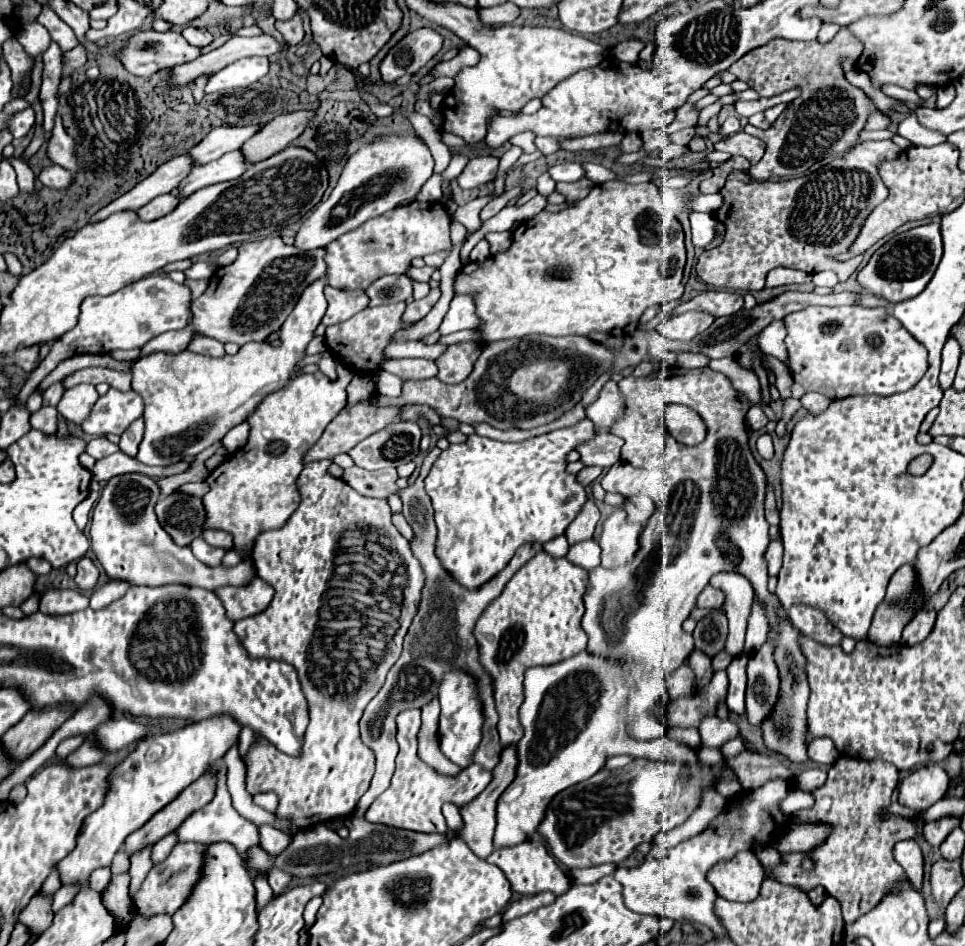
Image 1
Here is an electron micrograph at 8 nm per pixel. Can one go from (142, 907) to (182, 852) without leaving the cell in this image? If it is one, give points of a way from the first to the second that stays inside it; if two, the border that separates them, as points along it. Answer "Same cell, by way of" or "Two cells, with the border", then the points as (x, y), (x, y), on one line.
Same cell, by way of (153, 887)

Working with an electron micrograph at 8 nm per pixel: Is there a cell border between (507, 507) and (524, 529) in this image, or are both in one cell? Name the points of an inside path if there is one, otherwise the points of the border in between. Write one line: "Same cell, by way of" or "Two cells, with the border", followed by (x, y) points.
Same cell, by way of (519, 535), (526, 532)

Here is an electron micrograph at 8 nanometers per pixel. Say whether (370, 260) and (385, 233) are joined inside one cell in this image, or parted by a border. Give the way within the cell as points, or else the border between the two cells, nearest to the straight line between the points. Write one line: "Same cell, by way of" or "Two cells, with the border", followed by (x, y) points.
Same cell, by way of (379, 246)

